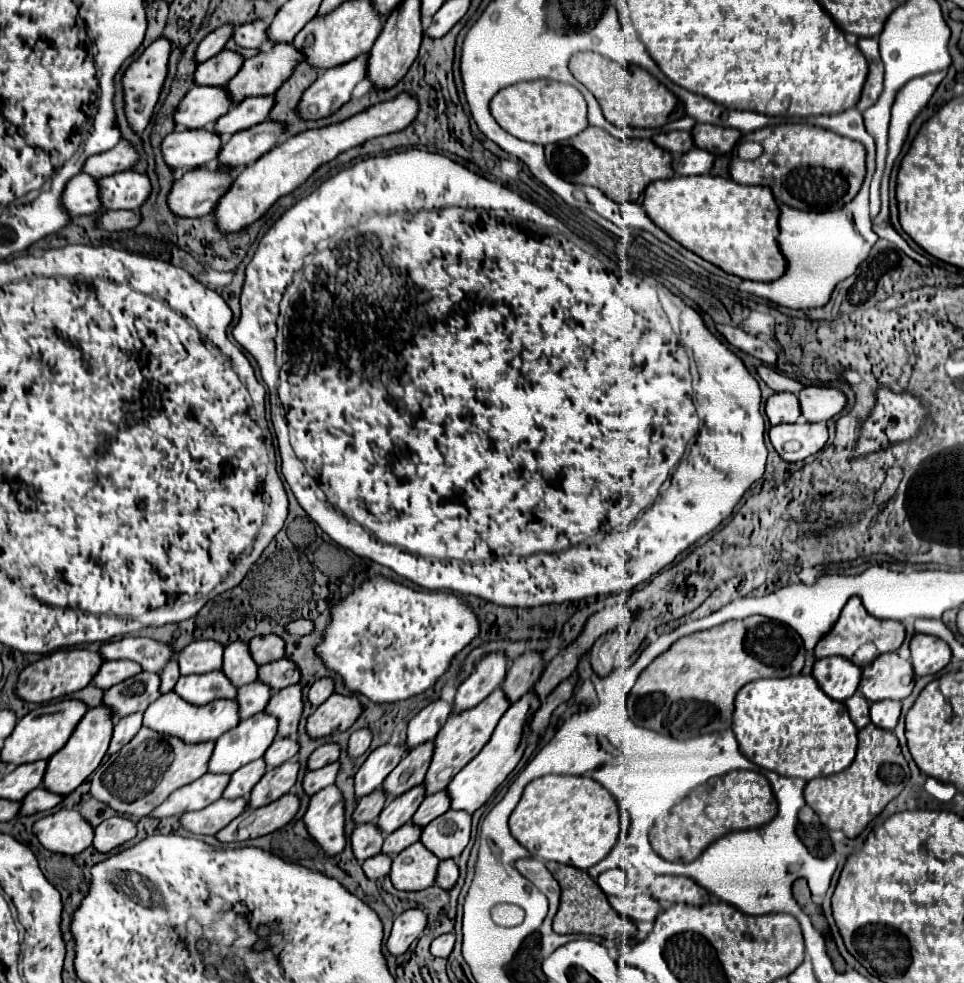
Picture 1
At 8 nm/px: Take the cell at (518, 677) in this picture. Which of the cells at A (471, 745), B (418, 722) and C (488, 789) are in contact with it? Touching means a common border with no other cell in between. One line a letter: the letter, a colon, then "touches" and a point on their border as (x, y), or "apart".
A: touches (505, 695)
B: apart
C: touches (519, 698)

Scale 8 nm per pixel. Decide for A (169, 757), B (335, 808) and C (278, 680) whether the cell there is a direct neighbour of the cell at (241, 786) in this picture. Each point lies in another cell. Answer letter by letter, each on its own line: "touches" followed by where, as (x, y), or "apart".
A: apart
B: apart
C: apart

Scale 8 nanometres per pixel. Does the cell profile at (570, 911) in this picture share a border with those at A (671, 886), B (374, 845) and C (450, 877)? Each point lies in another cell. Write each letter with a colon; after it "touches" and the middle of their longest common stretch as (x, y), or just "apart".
A: apart
B: apart
C: apart

